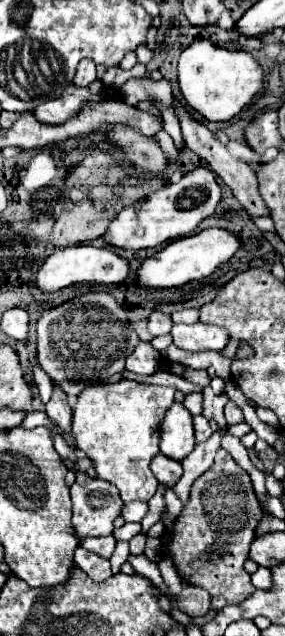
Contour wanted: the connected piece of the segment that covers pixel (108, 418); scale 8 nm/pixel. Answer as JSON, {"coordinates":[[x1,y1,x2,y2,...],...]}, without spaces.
{"coordinates":[[124,379,106,387,88,387,76,401,72,421,76,447,84,451,88,459,92,459,98,479,104,479,118,487,120,499,124,503,148,503,158,489,158,481,150,473,150,461,160,453,160,425,174,401,174,391,176,389,172,387,150,387]]}

